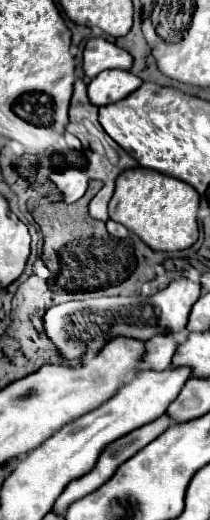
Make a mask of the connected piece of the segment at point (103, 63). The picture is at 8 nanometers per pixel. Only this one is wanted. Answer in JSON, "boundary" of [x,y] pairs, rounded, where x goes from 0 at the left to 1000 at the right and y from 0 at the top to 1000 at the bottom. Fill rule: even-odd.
{"boundary":[[[433,73],[405,88],[405,100],[395,100],[395,135],[405,135],[405,146],[414,150],[452,150],[462,142],[481,142],[490,135],[519,135],[519,131],[586,131],[586,135],[624,135],[633,127],[633,108],[490,77],[490,73]]]}

